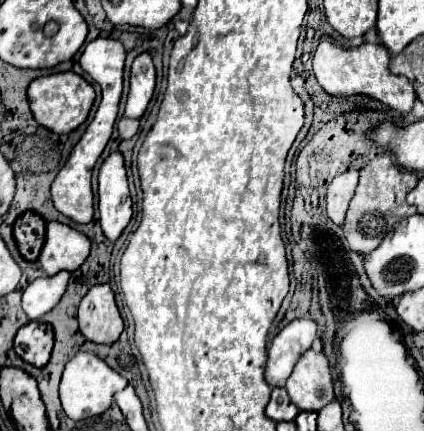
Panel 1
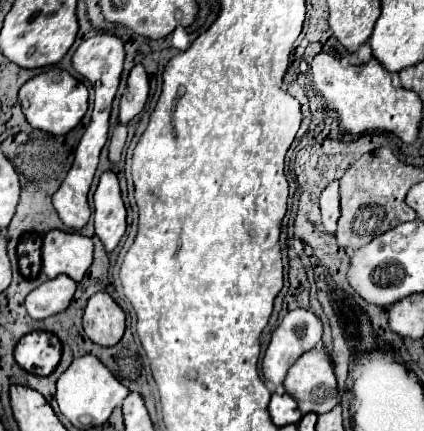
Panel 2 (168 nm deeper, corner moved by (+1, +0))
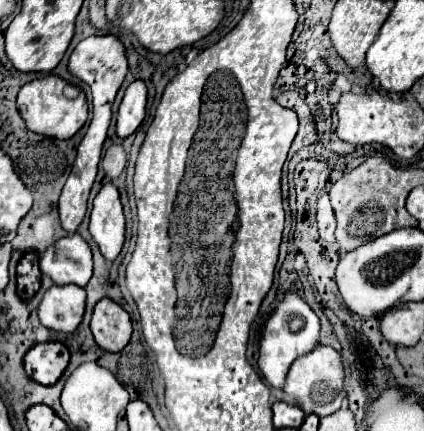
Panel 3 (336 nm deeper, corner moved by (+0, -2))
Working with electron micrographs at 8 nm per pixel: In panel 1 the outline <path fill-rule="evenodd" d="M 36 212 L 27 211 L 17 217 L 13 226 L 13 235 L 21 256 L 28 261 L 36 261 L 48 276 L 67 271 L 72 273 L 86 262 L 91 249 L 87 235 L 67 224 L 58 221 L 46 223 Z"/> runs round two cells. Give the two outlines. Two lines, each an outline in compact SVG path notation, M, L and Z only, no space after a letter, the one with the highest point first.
M27 211L17 217L13 235L21 256L28 261L36 261L46 237L47 223L36 212Z
M52 221L47 223L45 242L43 243L43 247L40 250L36 262L40 264L41 268L48 276L53 276L62 271L72 273L86 262L90 249L90 240L83 232L68 226L67 224Z

